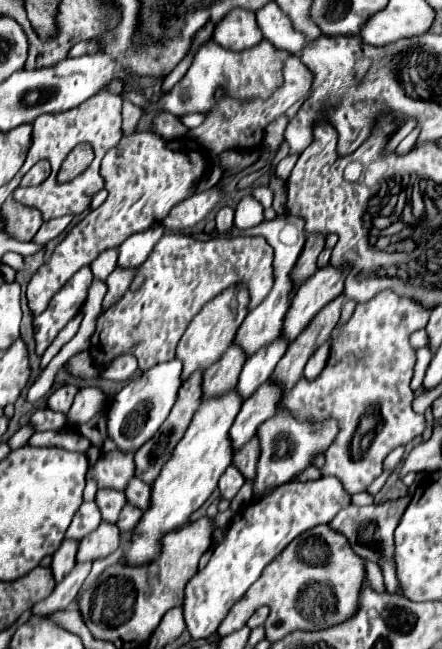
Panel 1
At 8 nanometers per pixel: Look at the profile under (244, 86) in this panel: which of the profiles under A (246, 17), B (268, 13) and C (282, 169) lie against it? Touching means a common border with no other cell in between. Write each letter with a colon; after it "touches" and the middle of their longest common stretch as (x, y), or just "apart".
A: touches (231, 49)
B: touches (275, 47)
C: apart

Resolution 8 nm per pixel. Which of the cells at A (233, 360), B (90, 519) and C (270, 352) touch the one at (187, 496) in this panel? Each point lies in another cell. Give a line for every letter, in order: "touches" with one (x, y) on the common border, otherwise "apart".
A: touches (219, 394)
B: apart
C: touches (239, 393)

